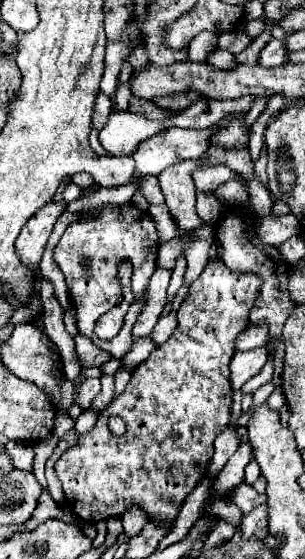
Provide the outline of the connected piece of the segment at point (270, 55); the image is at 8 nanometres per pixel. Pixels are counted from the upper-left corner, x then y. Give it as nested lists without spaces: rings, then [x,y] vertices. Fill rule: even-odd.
[[[271,39],[271,41],[265,45],[265,49],[263,49],[261,57],[259,57],[259,65],[261,65],[261,67],[285,65],[285,63],[289,63],[287,53],[289,53],[289,51],[287,51],[287,47],[285,47],[285,41],[281,41],[281,39]]]

